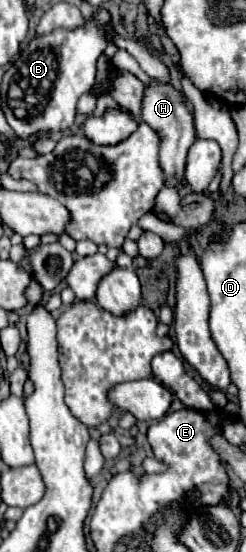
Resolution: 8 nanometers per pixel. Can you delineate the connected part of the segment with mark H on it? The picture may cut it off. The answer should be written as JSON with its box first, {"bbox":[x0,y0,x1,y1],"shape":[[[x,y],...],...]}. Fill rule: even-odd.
{"bbox":[140,79,196,189],"shape":[[[150,79],[150,83],[144,87],[140,117],[160,135],[160,167],[166,175],[166,187],[182,189],[186,185],[184,183],[186,155],[188,155],[188,149],[192,147],[192,143],[196,141],[194,119],[184,101],[184,95],[178,89],[174,89],[172,83],[162,83],[158,79]]]}

